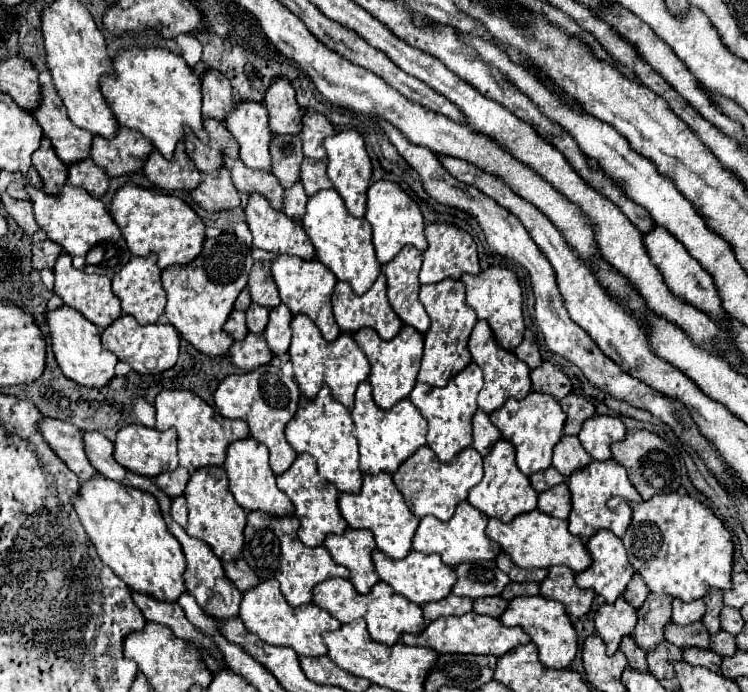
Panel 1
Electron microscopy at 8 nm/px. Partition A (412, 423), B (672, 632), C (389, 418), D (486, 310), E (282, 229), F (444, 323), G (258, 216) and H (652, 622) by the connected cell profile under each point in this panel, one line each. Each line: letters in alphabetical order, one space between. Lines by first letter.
A C
B
D
E G
F
H

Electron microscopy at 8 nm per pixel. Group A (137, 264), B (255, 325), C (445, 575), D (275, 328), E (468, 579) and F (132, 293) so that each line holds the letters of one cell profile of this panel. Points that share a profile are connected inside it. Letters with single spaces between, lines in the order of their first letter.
A F
B
C
D
E

